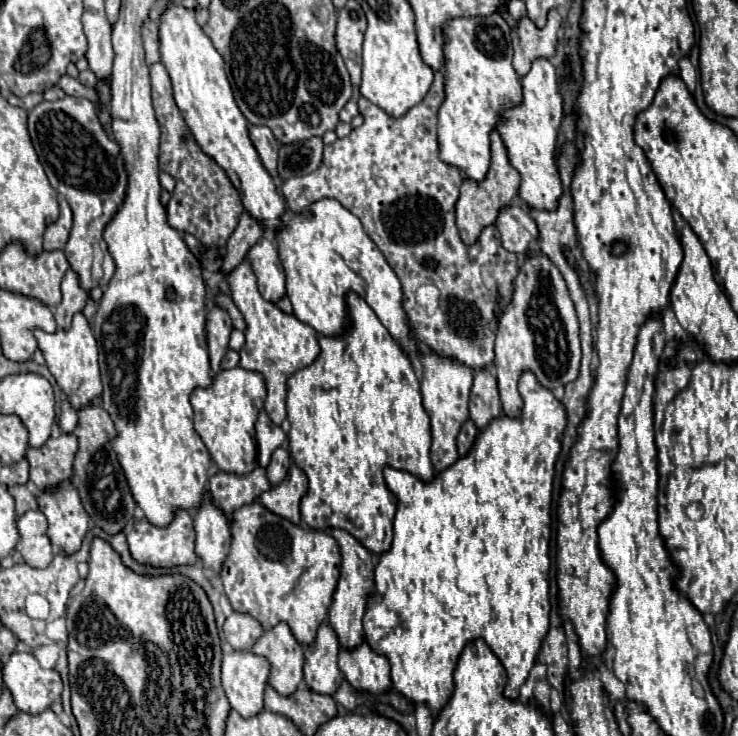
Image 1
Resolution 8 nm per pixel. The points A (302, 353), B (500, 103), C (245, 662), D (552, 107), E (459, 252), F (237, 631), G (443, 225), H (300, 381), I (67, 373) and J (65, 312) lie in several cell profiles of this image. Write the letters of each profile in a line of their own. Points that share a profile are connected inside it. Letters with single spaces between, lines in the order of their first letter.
A
B
C
D
E G
F
H
I
J

